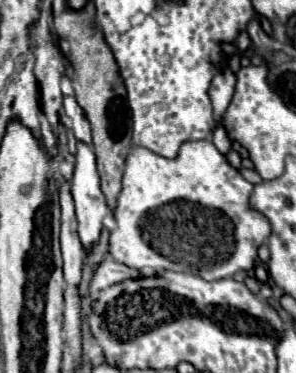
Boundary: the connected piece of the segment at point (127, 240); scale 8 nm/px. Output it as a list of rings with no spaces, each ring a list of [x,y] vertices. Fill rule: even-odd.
[[[185,141],[179,147],[175,159],[167,159],[159,153],[153,153],[145,147],[135,149],[125,163],[123,189],[117,197],[115,221],[117,227],[109,237],[109,253],[115,261],[137,269],[137,271],[183,271],[199,275],[207,281],[225,279],[237,271],[253,269],[257,249],[263,245],[271,233],[269,221],[249,207],[251,183],[227,161],[223,153],[211,143],[203,141]]]

